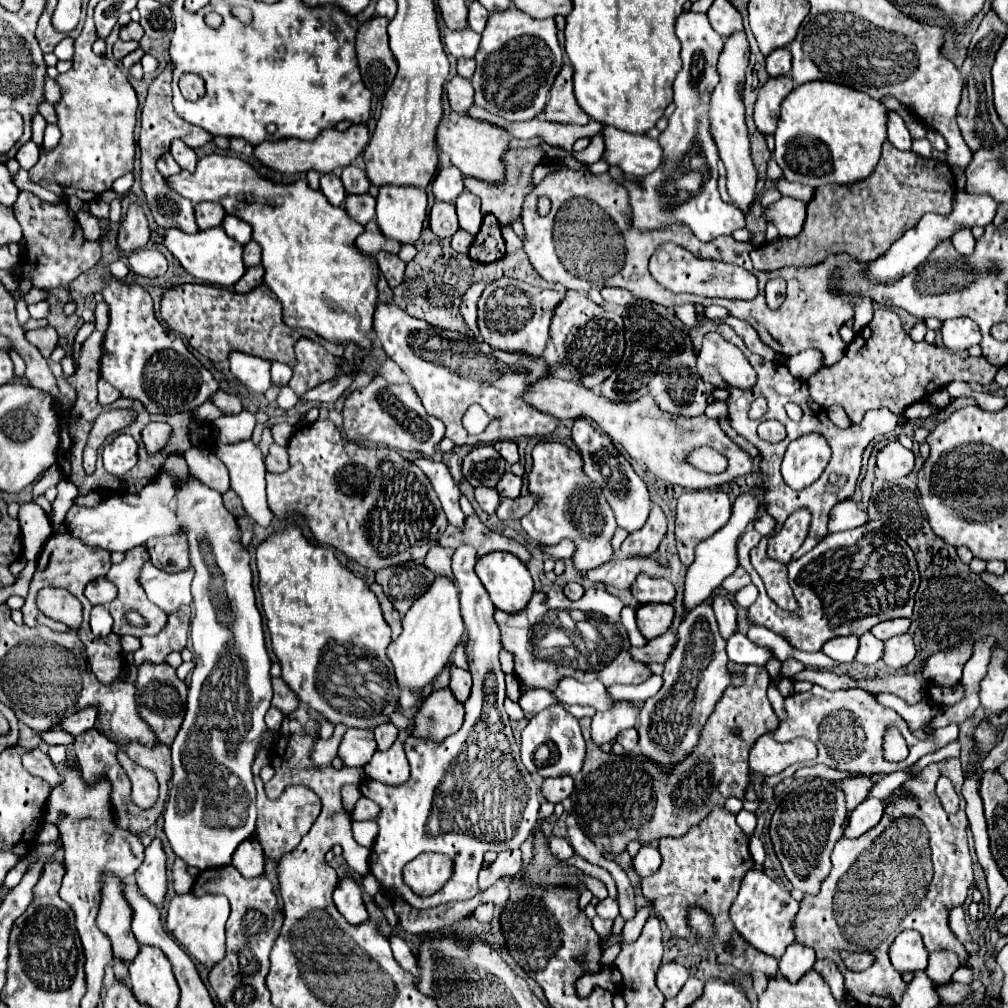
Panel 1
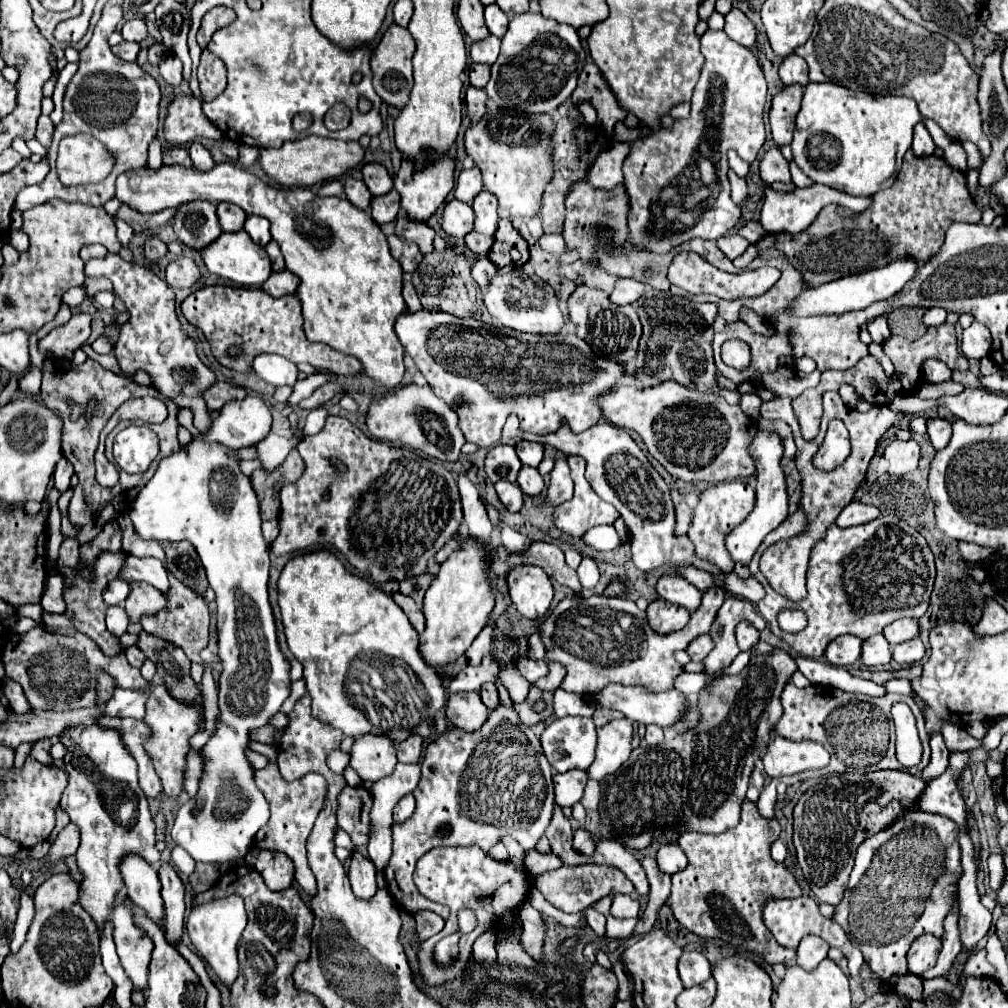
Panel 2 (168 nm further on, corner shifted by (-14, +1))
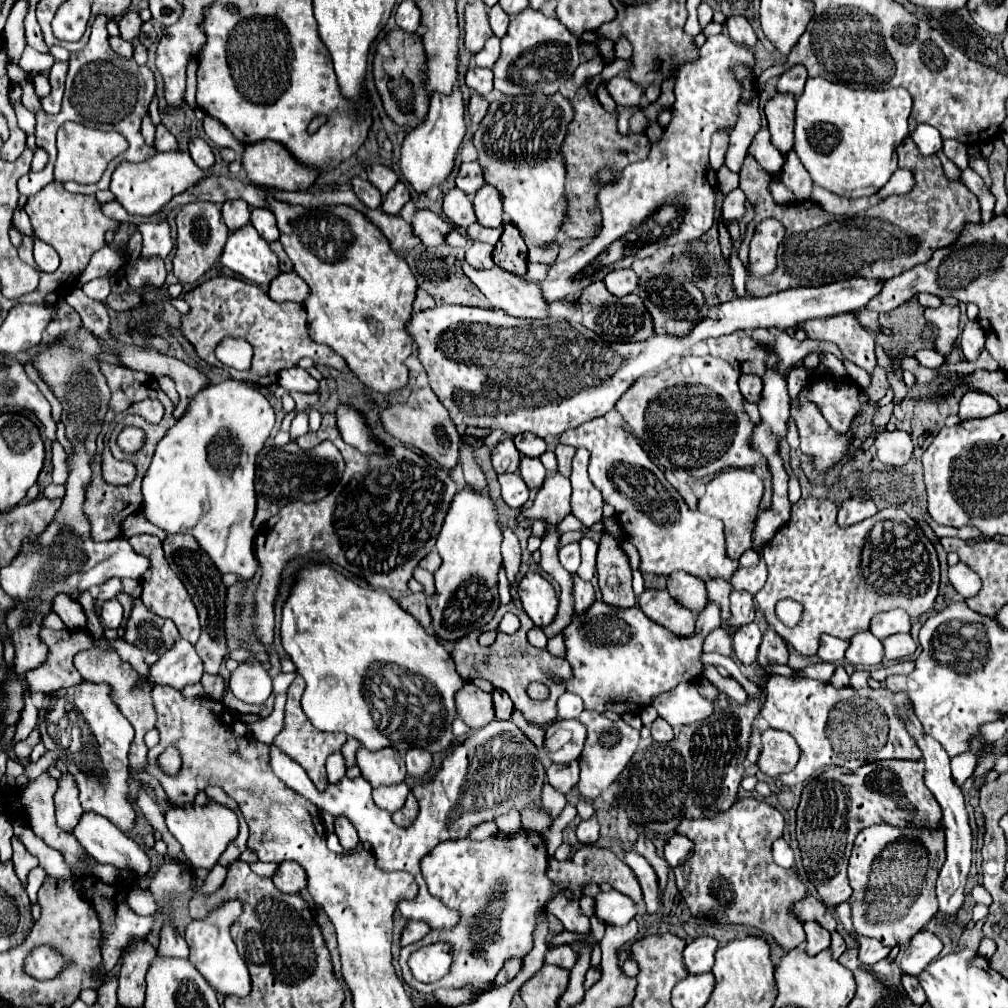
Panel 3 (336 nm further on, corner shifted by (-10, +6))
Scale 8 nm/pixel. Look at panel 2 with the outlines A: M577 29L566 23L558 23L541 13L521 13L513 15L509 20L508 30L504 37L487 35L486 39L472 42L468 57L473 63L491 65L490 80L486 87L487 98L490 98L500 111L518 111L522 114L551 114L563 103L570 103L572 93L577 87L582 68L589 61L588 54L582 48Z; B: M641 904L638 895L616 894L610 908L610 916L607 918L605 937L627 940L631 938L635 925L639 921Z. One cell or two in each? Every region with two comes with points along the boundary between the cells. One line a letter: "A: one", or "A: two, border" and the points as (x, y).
A: two, border (501, 38), (499, 52), (491, 66)
B: two, border (611, 914), (617, 917), (638, 918)

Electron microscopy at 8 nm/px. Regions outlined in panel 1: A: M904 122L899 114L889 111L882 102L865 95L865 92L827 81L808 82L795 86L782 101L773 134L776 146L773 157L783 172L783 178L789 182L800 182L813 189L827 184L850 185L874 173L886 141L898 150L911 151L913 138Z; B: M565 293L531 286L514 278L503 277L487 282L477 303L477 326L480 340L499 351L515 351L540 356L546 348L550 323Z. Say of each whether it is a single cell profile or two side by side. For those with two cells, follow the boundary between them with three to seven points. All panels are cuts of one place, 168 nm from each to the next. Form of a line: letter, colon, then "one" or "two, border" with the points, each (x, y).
A: two, border (889, 111), (886, 122), (887, 140)
B: one

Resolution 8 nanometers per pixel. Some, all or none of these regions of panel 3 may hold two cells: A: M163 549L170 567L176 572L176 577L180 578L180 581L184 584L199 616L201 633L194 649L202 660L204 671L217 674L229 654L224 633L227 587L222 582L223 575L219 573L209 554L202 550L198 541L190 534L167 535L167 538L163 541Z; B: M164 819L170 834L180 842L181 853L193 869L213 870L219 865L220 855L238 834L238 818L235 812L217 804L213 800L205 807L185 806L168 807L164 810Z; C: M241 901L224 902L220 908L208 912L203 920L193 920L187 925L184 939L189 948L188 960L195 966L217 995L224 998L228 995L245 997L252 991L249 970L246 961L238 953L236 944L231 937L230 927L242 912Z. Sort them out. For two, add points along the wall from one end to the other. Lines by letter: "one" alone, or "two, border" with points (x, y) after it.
A: one
B: one
C: one

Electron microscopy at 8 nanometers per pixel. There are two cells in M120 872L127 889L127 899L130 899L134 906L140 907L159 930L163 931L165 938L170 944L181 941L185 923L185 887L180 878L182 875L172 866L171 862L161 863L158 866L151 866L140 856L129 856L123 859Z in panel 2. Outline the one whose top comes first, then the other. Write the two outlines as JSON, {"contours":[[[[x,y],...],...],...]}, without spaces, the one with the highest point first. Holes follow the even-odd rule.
{"contours":[[[[134,855],[123,859],[120,872],[127,889],[127,899],[140,907],[164,933],[165,909],[157,868]]],[[[171,862],[156,866],[161,883],[161,897],[165,909],[165,938],[170,944],[181,941],[185,923],[185,887],[180,878],[182,875],[172,866]]]]}

